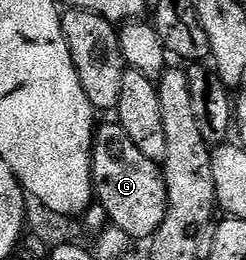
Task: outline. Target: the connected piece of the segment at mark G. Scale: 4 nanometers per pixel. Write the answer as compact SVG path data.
M119 123L101 124L92 143L92 184L94 197L104 208L111 224L131 239L150 239L162 227L168 210L168 188L164 182L163 168L157 162L146 159L138 147L126 135Z

